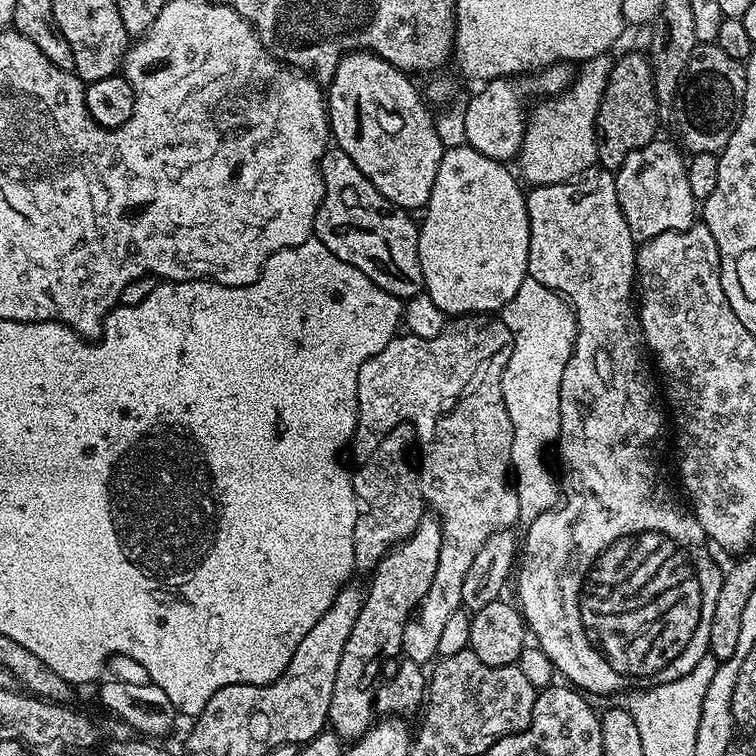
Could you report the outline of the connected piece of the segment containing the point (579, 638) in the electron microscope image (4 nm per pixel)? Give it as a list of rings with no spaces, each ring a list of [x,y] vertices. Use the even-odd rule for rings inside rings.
[[[593,166],[580,176],[566,184],[538,184],[527,193],[528,217],[530,218],[530,254],[528,255],[529,277],[542,286],[550,286],[550,290],[560,293],[572,306],[576,313],[576,345],[572,347],[570,362],[566,362],[566,370],[562,374],[562,390],[560,391],[560,460],[564,463],[564,480],[562,476],[562,499],[556,507],[548,512],[538,514],[528,525],[528,533],[522,536],[522,547],[518,552],[518,567],[514,572],[518,609],[524,618],[529,633],[540,643],[544,656],[565,676],[569,685],[583,690],[585,693],[597,692],[600,696],[608,696],[619,688],[631,689],[635,686],[643,690],[653,684],[674,682],[674,678],[682,678],[682,674],[690,674],[690,670],[698,664],[702,654],[708,652],[708,635],[711,618],[714,617],[715,602],[722,577],[722,568],[708,557],[709,545],[695,516],[679,512],[668,500],[663,500],[656,493],[656,472],[652,464],[644,460],[648,456],[648,447],[652,439],[660,432],[660,408],[655,404],[658,400],[658,384],[646,355],[644,332],[640,329],[640,317],[634,303],[634,285],[636,283],[636,249],[638,241],[632,235],[630,226],[626,226],[626,218],[622,214],[622,206],[618,206],[616,193],[616,177],[607,168]]]

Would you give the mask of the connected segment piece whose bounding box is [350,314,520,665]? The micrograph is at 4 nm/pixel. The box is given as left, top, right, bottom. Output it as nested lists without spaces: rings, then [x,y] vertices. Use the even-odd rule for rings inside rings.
[[[469,314],[461,316],[455,321],[453,326],[445,327],[443,332],[438,333],[434,338],[423,340],[411,334],[400,334],[393,338],[385,348],[378,354],[374,354],[358,370],[358,418],[356,419],[356,435],[350,441],[350,448],[360,455],[360,458],[367,457],[369,452],[375,450],[378,442],[394,430],[394,426],[399,424],[411,424],[416,430],[418,441],[418,452],[420,448],[420,464],[418,460],[418,475],[420,478],[420,489],[424,495],[425,505],[438,517],[442,526],[442,554],[438,554],[438,570],[434,573],[434,583],[430,590],[426,590],[426,598],[420,604],[414,619],[404,627],[402,634],[401,653],[407,659],[427,665],[437,659],[438,641],[441,640],[442,629],[449,621],[450,614],[454,614],[462,608],[460,599],[462,598],[462,582],[465,581],[469,567],[473,565],[474,558],[477,557],[478,550],[482,544],[496,531],[511,529],[520,520],[518,510],[518,494],[516,493],[513,481],[510,479],[510,469],[512,466],[512,443],[514,442],[514,430],[510,422],[510,414],[506,414],[506,406],[502,398],[502,370],[506,370],[506,362],[510,362],[512,353],[512,332],[504,325],[503,319],[496,314]]]

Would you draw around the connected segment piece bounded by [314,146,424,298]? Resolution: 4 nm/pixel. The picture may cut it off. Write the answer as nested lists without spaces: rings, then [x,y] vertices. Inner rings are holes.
[[[335,146],[329,147],[324,156],[320,159],[320,173],[324,179],[324,197],[320,203],[320,209],[316,215],[316,227],[314,229],[315,239],[321,240],[326,250],[333,252],[342,262],[350,262],[370,282],[374,282],[382,290],[401,298],[411,298],[421,295],[424,292],[424,279],[422,278],[422,266],[418,262],[418,234],[420,229],[417,221],[411,220],[411,215],[406,214],[405,209],[392,204],[382,193],[379,192],[350,162],[350,154]]]

